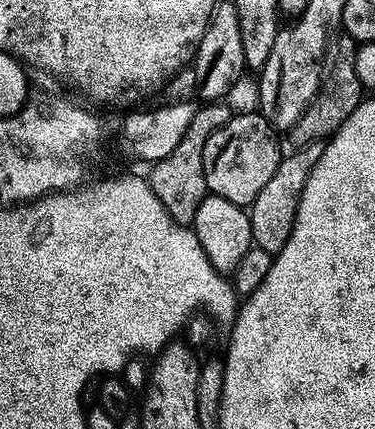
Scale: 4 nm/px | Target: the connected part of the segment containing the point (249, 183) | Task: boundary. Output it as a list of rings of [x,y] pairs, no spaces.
[[[252,111],[245,115],[233,114],[232,120],[222,125],[222,129],[210,133],[202,153],[202,169],[209,192],[226,197],[226,201],[234,201],[234,205],[242,208],[247,208],[256,200],[258,193],[262,193],[282,158],[277,132],[272,124],[265,115]]]

